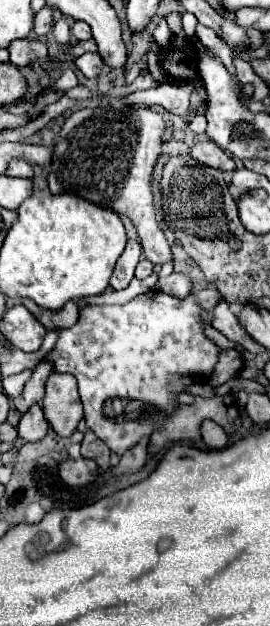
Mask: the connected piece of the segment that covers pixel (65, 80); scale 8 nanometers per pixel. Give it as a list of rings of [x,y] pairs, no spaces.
[[[70,62],[64,70],[62,70],[62,74],[60,74],[60,78],[52,84],[52,88],[56,88],[56,90],[68,90],[68,88],[74,88],[74,86],[78,86],[78,78],[76,78],[76,66],[74,66],[74,62]]]

